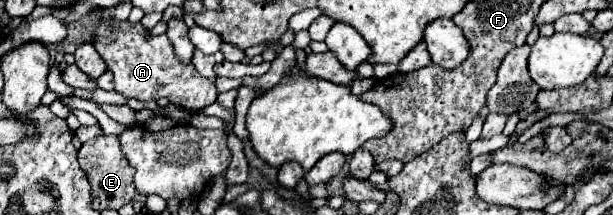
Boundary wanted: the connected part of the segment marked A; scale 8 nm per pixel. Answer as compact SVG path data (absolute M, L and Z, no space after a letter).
M103 20L95 36L93 44L115 76L115 90L125 98L155 102L165 96L173 104L189 110L201 110L217 100L215 84L209 78L203 78L193 64L183 64L173 56L167 34L147 40L147 30L141 24L131 24L129 20L119 24L115 20Z

